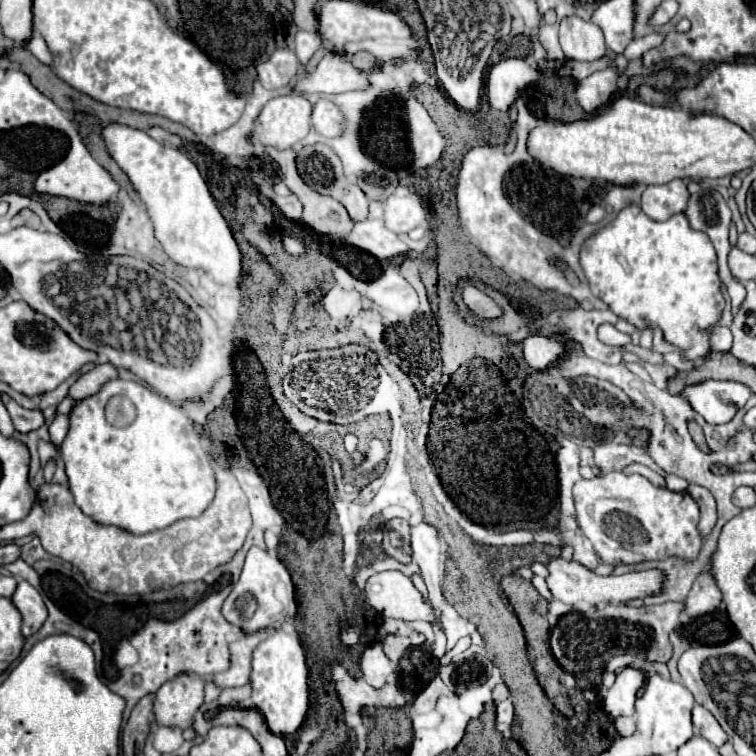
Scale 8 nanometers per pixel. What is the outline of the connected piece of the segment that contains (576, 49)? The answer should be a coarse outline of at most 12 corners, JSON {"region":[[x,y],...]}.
{"region":[[577,15],[561,21],[565,57],[601,59],[607,45],[599,27]]}

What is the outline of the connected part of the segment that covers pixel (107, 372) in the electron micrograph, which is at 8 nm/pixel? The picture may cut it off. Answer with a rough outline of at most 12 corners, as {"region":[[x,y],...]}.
{"region":[[111,363],[97,365],[71,385],[75,401],[95,395],[117,379]]}

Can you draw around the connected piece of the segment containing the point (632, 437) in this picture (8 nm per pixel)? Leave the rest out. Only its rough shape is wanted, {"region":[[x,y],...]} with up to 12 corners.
{"region":[[629,429],[627,445],[645,449],[649,441],[647,429]]}

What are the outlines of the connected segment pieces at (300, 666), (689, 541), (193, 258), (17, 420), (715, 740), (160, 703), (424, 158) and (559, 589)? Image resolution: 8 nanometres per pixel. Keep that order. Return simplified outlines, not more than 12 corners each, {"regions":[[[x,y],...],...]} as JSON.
{"regions":[[[297,633],[257,645],[253,703],[271,731],[289,735],[309,709]],[[613,471],[581,479],[575,515],[605,563],[695,559],[687,491]],[[105,125],[165,253],[241,283],[241,253],[197,165]],[[1,395],[17,431],[39,429],[45,423],[41,409],[23,409],[9,395]],[[695,705],[693,729],[711,745],[729,739],[703,705]],[[181,673],[153,701],[157,725],[187,729],[203,679]],[[411,115],[413,169],[433,165],[447,145],[439,125]],[[553,557],[547,587],[575,605],[627,603],[661,595],[661,569],[597,575]]]}

